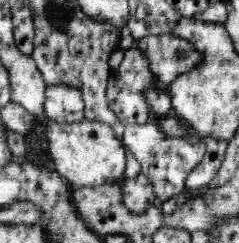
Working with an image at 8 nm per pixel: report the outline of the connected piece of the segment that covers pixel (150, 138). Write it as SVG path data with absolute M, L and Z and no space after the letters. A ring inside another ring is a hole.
M148 121L148 124L126 126L122 142L140 163L141 172L150 179L150 183L154 185L157 198L162 201L181 196L185 188L186 177L193 168L200 164L206 150L206 143L203 139L192 138L192 140L186 140L177 136L170 138L159 130L157 123L154 123L154 121Z

